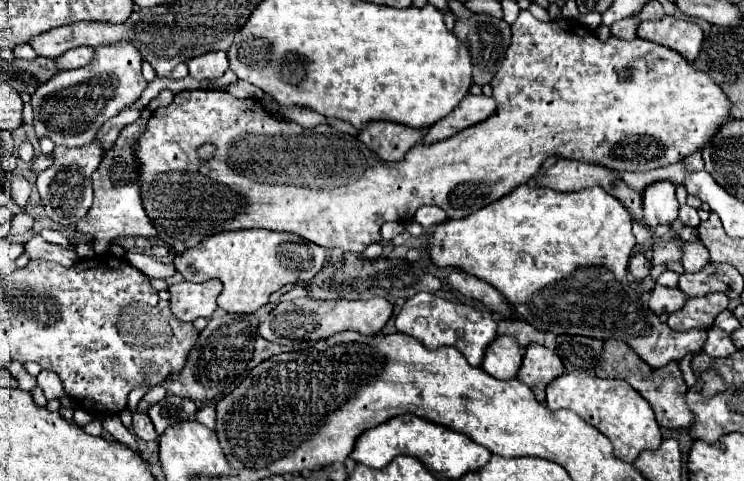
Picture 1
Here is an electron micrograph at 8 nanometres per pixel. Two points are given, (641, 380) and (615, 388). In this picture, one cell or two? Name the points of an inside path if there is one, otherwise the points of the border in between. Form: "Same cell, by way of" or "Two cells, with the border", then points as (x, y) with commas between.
Two cells, with the border (594, 370), (598, 377), (604, 379), (623, 379), (631, 383), (632, 387), (650, 403), (654, 410), (656, 421), (662, 429)

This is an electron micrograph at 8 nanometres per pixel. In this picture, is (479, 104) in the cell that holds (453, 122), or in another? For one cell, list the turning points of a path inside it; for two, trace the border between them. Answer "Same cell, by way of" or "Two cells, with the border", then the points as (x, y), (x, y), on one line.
Same cell, by way of (457, 119)

